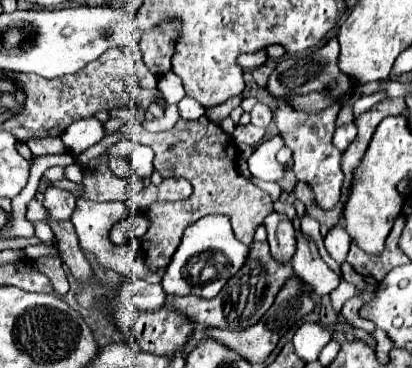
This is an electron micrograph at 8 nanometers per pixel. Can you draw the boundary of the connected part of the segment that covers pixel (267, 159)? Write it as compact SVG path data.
M278 133L262 141L248 159L248 169L252 177L260 181L278 181L284 177L284 165L276 161L276 153L284 147L284 137Z

